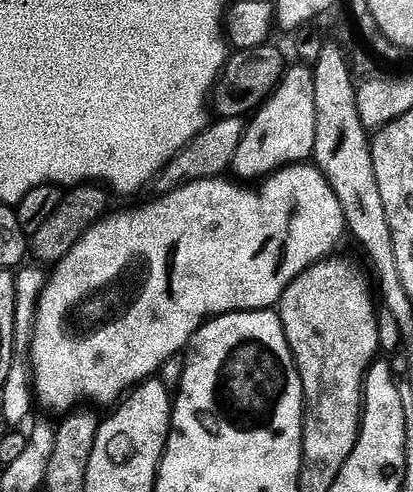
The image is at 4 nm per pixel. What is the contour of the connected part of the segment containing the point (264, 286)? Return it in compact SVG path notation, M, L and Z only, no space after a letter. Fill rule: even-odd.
M311 162L294 163L291 167L283 167L282 170L267 176L255 186L245 185L240 181L233 181L228 177L213 179L196 179L192 182L184 182L180 187L174 188L168 194L156 197L153 203L145 207L136 207L133 211L116 211L99 219L84 236L66 253L64 260L55 264L56 271L47 276L44 292L40 294L40 303L36 307L36 324L32 330L30 352L30 370L32 373L32 390L37 404L40 403L48 411L62 411L68 413L79 408L89 399L92 403L115 404L124 398L133 387L151 379L163 363L168 363L176 354L183 352L191 344L196 330L203 327L205 322L217 315L229 315L232 311L263 311L277 306L282 297L283 288L291 285L300 274L310 269L333 254L332 251L346 238L346 226L342 205L331 188L330 181L320 171L318 166ZM272 281L280 283L283 288L272 289Z

